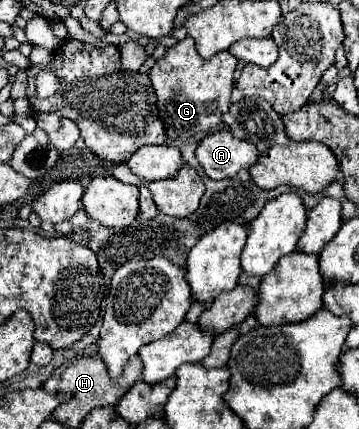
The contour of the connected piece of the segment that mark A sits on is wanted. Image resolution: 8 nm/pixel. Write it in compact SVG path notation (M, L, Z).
M215 131L201 139L197 161L211 179L225 179L237 175L241 169L249 169L257 163L257 149L249 141L235 139L229 131Z

